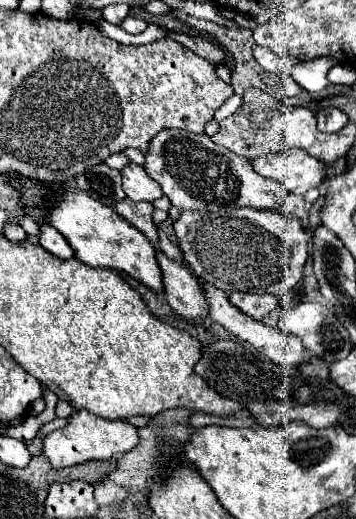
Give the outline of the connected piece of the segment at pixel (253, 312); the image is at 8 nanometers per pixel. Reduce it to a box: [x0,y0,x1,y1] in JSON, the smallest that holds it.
[229,292,279,320]

